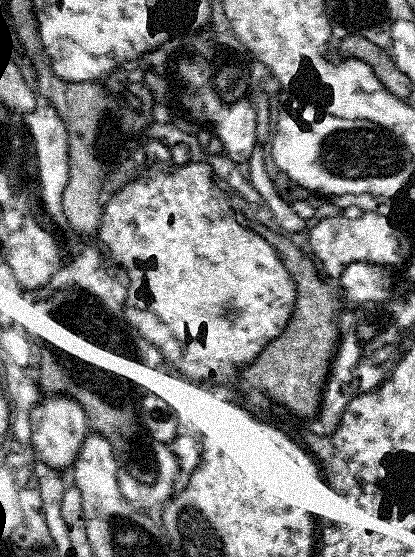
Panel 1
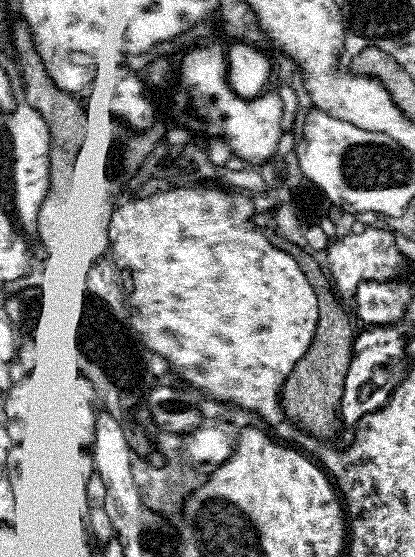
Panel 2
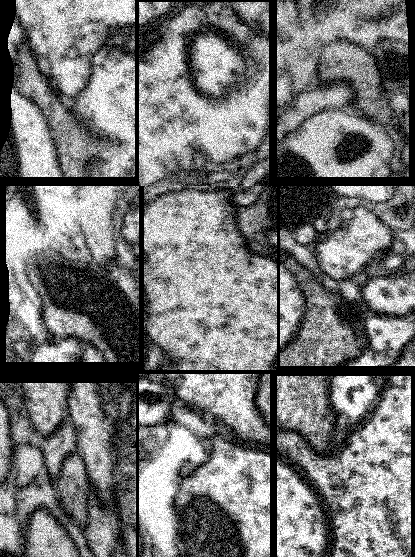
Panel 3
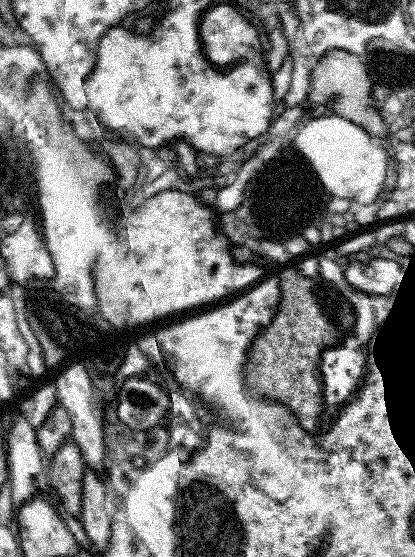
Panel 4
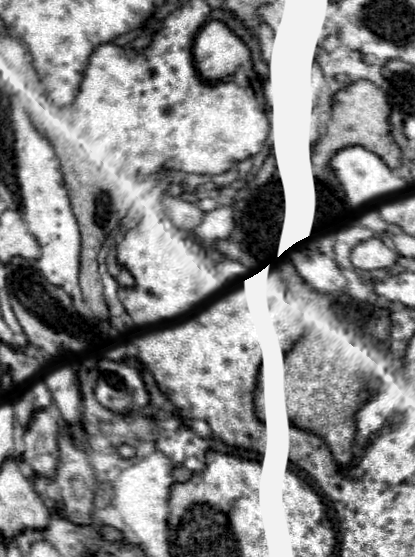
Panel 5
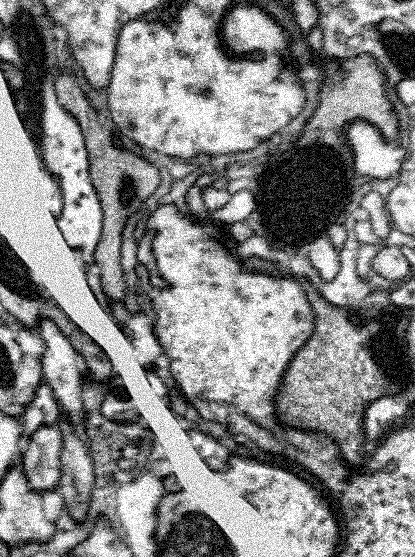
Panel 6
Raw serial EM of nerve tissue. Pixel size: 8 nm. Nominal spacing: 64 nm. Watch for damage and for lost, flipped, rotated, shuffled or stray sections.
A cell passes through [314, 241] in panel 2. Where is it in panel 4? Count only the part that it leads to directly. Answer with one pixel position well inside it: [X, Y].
[298, 246]

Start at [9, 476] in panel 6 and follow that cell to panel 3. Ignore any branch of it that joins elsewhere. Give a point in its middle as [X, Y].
[52, 553]

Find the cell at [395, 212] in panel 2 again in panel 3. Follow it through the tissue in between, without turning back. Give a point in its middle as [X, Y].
[346, 153]

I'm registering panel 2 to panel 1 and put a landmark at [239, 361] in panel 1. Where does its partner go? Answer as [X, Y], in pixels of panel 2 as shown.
[268, 380]

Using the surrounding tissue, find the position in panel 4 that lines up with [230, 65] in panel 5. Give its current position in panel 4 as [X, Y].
[241, 43]

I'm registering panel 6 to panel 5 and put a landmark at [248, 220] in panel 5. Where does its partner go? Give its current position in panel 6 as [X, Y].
[270, 193]

